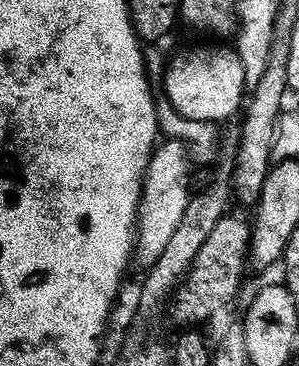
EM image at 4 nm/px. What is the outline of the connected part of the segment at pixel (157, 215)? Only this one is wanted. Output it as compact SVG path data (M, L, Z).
M169 138L155 145L150 162L146 165L146 177L142 180L142 195L138 197L138 216L132 258L142 268L156 264L160 254L168 245L168 240L176 232L180 218L188 207L192 195L190 188L190 162L186 159L188 146L180 138Z

